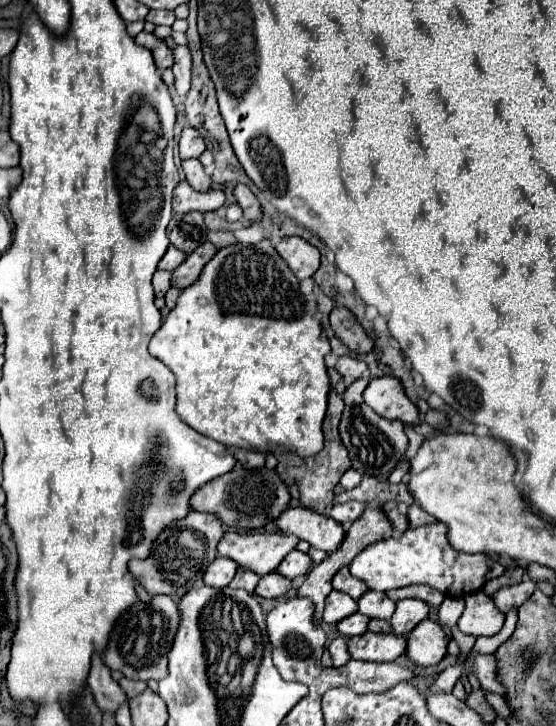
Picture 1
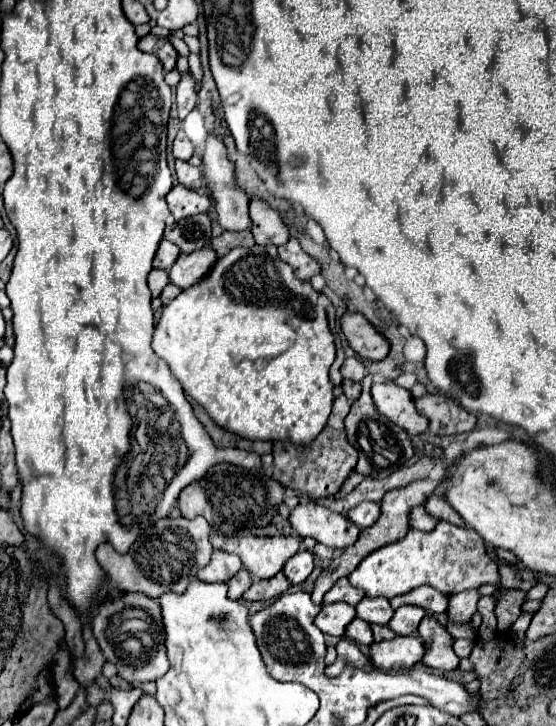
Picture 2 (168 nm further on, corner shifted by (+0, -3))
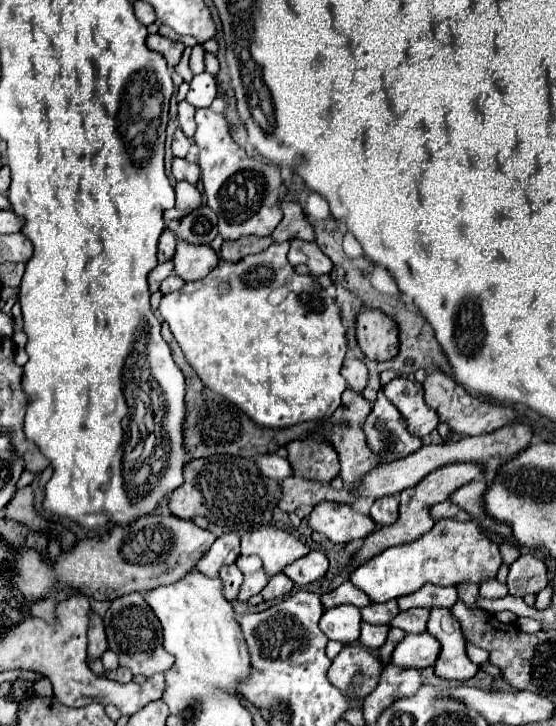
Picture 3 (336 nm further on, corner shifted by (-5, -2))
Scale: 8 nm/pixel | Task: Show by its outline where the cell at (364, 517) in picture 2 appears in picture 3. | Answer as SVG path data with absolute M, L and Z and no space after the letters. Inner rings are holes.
M381 497L381 499L377 499L373 503L369 515L377 523L377 527L395 523L397 517L399 517L399 497Z

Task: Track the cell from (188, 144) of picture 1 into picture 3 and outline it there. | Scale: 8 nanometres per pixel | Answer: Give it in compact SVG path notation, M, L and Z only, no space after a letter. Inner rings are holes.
M181 129L175 131L173 135L173 143L171 143L171 151L175 157L185 157L189 151L189 139L185 137L185 133Z

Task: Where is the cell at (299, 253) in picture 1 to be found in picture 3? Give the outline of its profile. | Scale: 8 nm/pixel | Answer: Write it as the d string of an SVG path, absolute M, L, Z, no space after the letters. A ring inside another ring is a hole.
M293 239L291 249L289 249L289 263L295 267L299 263L305 263L313 275L323 275L331 273L333 263L331 259L317 247L317 243Z

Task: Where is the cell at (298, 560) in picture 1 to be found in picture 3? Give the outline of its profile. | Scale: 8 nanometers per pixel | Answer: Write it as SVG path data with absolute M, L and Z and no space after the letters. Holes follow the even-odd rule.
M311 551L309 555L293 561L291 565L287 565L287 569L283 571L295 585L303 587L307 583L313 583L317 579L321 579L327 573L329 561L325 557L325 553L321 551Z

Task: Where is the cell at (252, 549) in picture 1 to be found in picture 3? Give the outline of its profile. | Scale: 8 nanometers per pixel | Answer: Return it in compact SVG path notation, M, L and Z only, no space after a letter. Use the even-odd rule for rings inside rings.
M263 527L247 531L241 537L241 555L257 555L263 559L267 575L281 573L289 563L307 555L311 549L287 531L277 527Z

